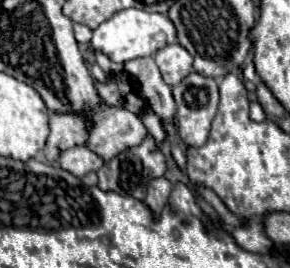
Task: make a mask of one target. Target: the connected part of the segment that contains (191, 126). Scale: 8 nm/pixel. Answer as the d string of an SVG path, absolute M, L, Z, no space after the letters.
M191 71L177 87L173 87L177 103L179 135L189 147L199 147L207 141L211 121L219 107L219 83L213 77L203 77Z

